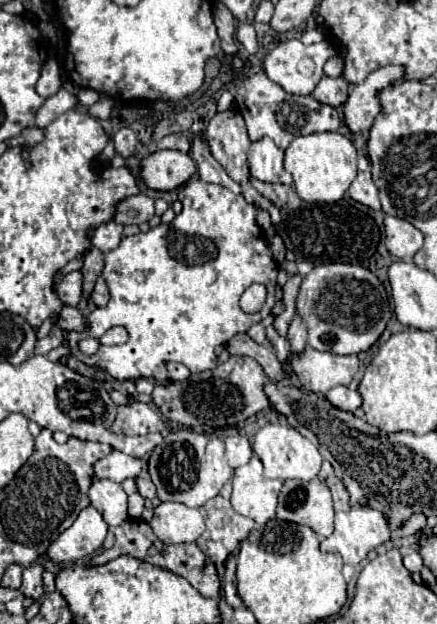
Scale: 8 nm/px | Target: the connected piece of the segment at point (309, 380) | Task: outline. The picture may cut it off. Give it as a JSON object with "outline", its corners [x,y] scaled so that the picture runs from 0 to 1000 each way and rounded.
{"outline":[[[698,559],[698,566],[666,582],[666,591],[698,627],[744,633],[757,620],[803,614],[822,591],[822,575],[817,569],[767,569]]]}

